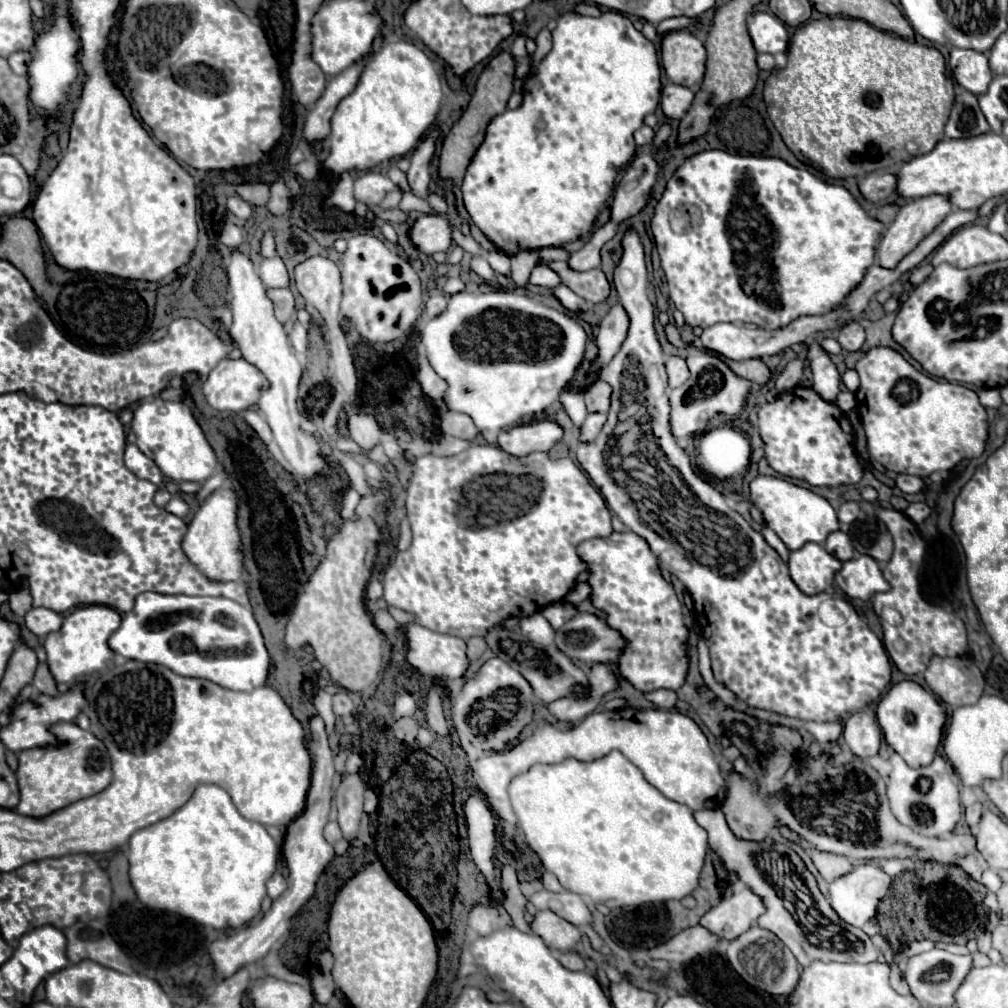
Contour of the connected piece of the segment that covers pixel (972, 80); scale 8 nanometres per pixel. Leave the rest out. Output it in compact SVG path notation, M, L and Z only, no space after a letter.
M953 48L949 56L949 66L957 84L975 96L985 94L989 82L993 80L993 72L989 70L987 56L977 50Z

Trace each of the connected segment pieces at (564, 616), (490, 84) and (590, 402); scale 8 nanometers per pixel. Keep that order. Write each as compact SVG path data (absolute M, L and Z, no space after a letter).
M555 602L555 604L549 604L547 608L543 608L541 614L543 614L543 616L549 620L549 624L555 626L555 630L557 630L557 628L563 626L563 622L567 622L571 616L575 616L577 610L575 610L575 606L571 606L571 604Z
M501 52L497 54L481 72L477 84L475 84L475 92L473 98L467 106L467 110L463 112L463 116L459 118L459 122L455 122L455 126L449 130L449 134L443 140L443 148L439 154L439 176L453 180L457 184L461 184L463 180L463 172L467 170L467 164L471 162L471 156L477 152L479 144L483 142L487 124L493 116L501 114L507 108L507 100L513 92L513 80L515 80L515 60L509 52Z
M593 382L591 386L585 388L585 404L587 412L607 412L609 410L609 396L611 396L611 386L607 382Z

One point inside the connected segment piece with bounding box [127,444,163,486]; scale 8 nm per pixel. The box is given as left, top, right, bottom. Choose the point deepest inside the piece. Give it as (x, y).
(143, 467)

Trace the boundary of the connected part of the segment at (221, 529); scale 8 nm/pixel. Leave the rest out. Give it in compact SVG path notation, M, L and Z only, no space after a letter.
M221 486L211 492L193 516L189 530L183 538L183 550L187 558L211 580L239 580L243 578L243 552L237 528L239 496L233 488Z

